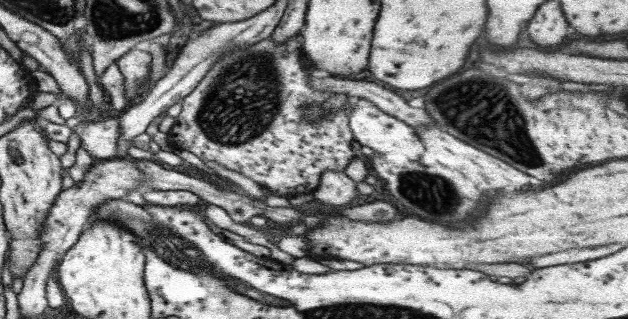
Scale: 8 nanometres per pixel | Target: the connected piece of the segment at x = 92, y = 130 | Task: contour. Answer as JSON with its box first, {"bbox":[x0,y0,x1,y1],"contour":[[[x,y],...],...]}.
{"bbox":[74,118,120,160],"contour":[[[118,118],[107,120],[93,119],[84,125],[78,123],[74,132],[82,146],[94,160],[118,158],[117,138],[119,137],[120,123]]]}

